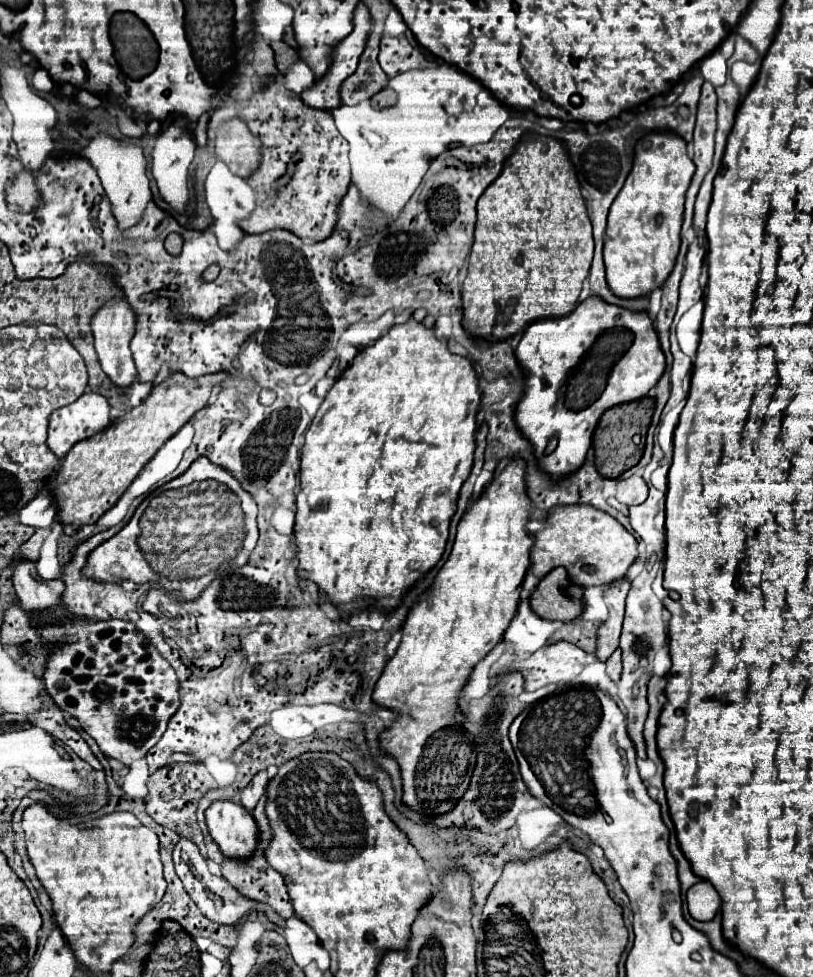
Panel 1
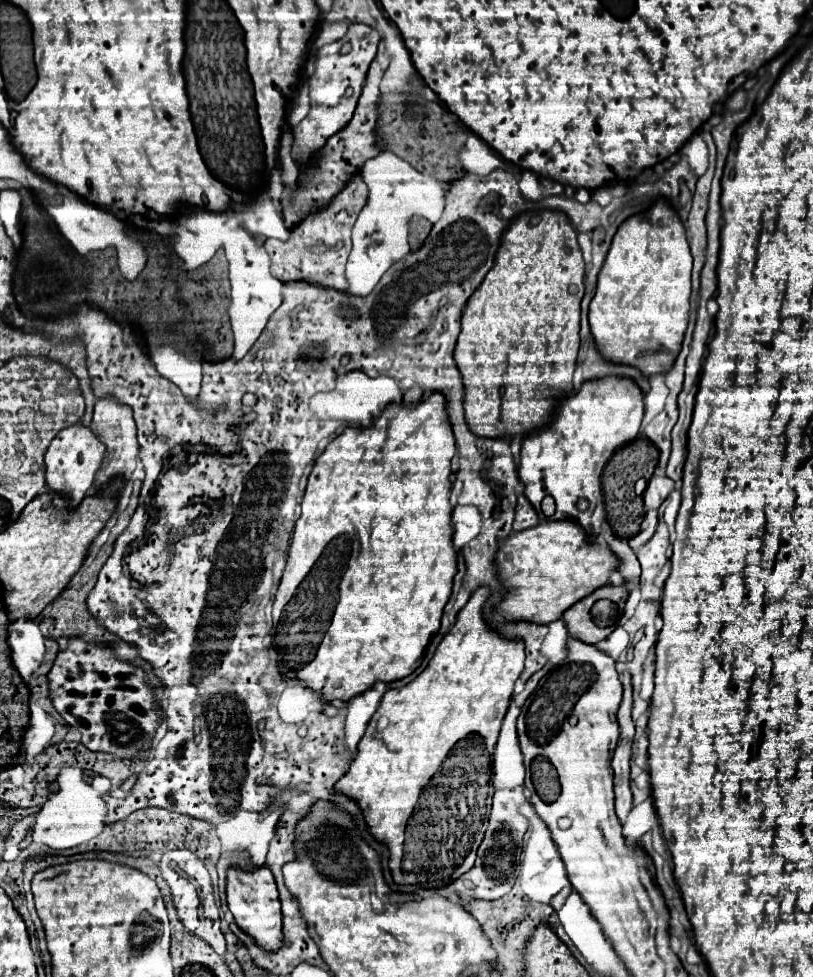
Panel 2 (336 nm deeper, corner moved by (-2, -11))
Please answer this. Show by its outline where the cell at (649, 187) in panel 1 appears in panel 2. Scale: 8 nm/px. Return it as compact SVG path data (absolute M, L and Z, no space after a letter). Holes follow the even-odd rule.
M665 200L619 226L589 306L591 336L607 362L637 366L647 378L669 372L689 322L691 268L685 226Z

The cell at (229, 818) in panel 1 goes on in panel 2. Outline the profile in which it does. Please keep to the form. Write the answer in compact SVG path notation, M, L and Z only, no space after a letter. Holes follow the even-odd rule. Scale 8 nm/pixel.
M231 868L227 872L227 906L237 922L237 926L249 934L257 946L267 952L277 952L283 944L283 926L281 926L281 904L273 874L269 868L257 868L253 872L243 872Z

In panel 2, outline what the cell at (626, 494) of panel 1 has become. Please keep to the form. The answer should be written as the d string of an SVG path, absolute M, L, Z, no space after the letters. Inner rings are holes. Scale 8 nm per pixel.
M653 476L647 484L647 490L643 494L643 500L645 500L645 510L651 510L651 508L659 508L661 502L671 494L673 490L673 480L667 478L667 476Z

